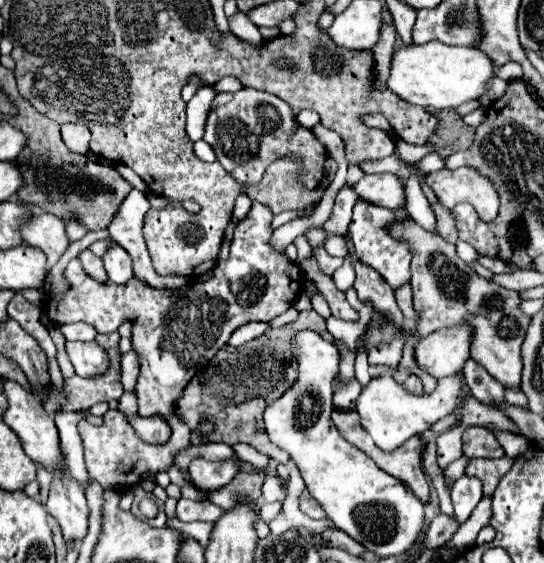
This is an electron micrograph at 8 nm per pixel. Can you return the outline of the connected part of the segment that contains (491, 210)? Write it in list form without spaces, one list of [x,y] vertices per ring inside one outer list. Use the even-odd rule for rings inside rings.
[[[470,166],[456,170],[442,168],[428,174],[426,182],[444,208],[454,208],[462,202],[468,202],[484,222],[492,222],[498,216],[500,194],[494,182]]]

